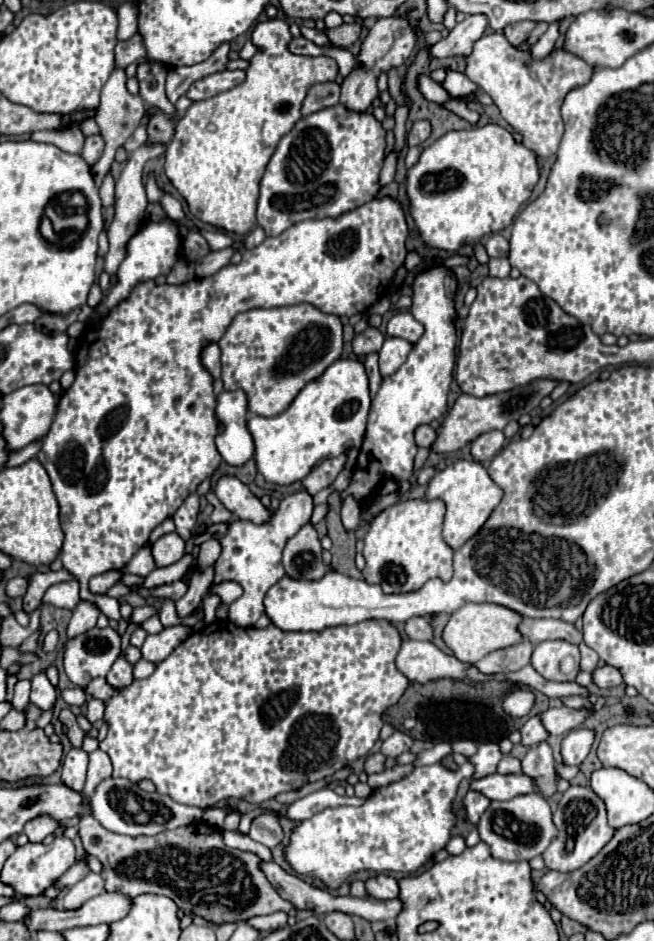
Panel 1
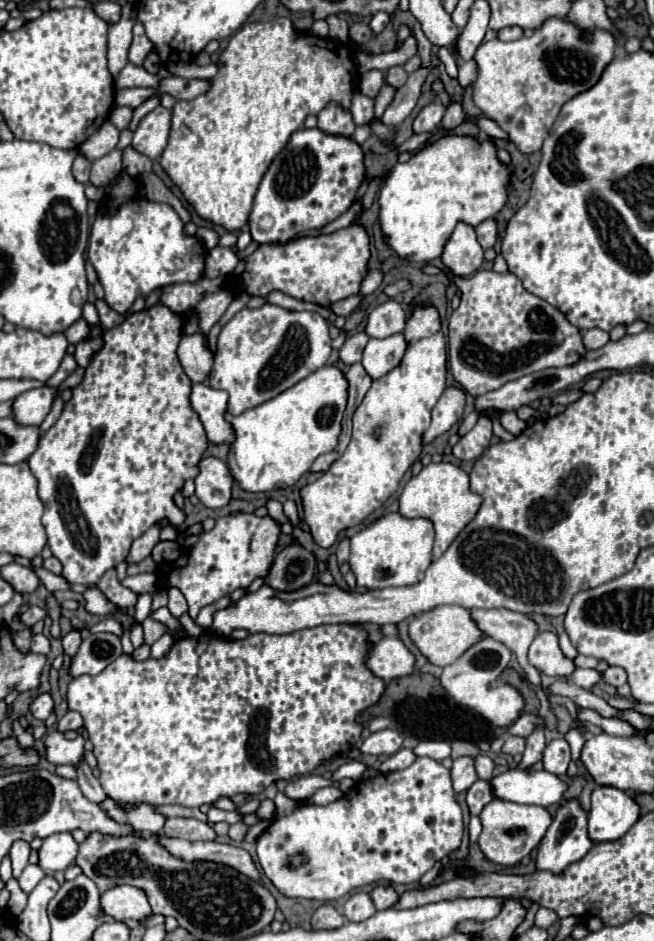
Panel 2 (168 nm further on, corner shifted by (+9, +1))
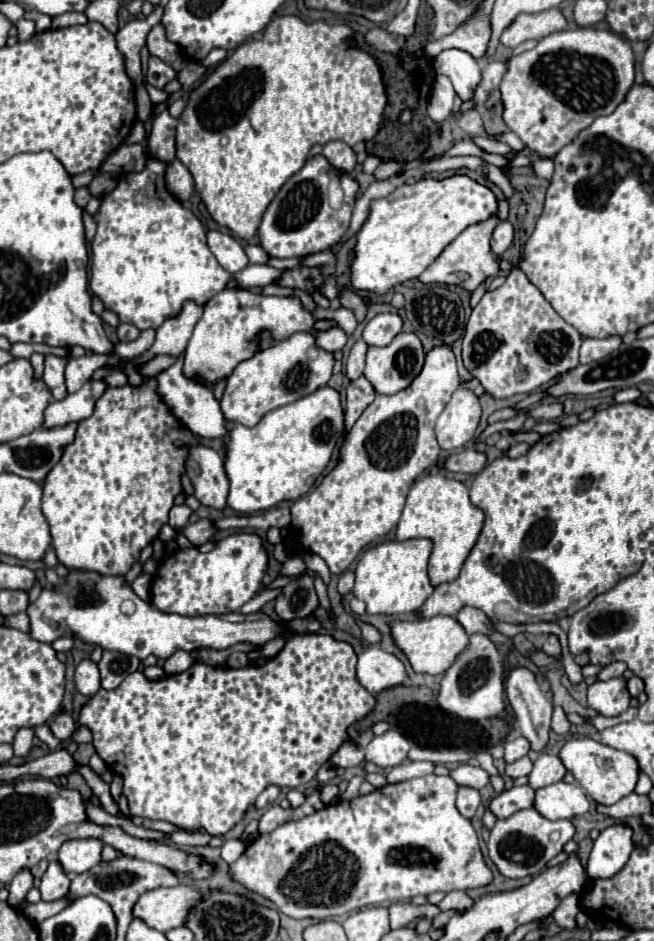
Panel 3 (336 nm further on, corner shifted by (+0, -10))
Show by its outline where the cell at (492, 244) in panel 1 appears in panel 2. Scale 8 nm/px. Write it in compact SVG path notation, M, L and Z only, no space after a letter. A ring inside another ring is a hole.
M493 217L479 223L475 227L475 231L477 231L477 239L479 239L483 249L489 249L489 247L495 245L495 241L497 241L497 221Z

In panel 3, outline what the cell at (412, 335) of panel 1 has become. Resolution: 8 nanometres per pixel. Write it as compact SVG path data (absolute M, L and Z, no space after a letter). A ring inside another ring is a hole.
M386 312L378 314L366 324L362 338L368 346L388 346L400 332L402 332L402 318L396 312Z

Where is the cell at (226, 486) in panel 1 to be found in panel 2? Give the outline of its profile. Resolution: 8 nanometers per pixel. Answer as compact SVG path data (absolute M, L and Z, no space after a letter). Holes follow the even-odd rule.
M201 457L197 463L199 475L195 477L195 495L205 507L217 509L225 507L231 501L231 485L229 467L217 457Z

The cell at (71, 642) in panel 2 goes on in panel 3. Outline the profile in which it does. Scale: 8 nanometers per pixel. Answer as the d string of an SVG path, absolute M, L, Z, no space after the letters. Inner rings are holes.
M84 658L74 672L74 682L78 692L82 692L84 696L92 696L94 692L100 690L100 674L98 674L98 666L90 660Z

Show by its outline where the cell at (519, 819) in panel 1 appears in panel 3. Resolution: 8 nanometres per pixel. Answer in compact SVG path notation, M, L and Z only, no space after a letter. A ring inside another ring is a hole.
M520 810L506 820L496 820L490 832L488 854L502 876L506 878L526 878L542 872L546 862L562 852L562 846L572 838L574 826L570 820L546 820L536 810Z

